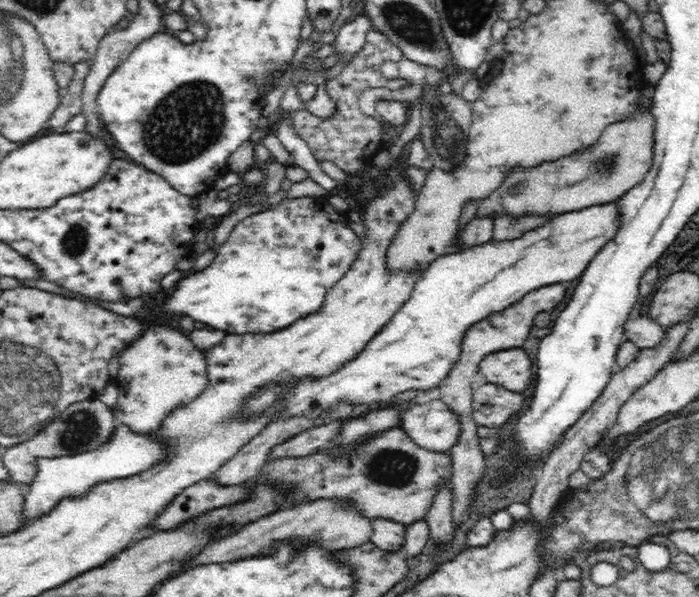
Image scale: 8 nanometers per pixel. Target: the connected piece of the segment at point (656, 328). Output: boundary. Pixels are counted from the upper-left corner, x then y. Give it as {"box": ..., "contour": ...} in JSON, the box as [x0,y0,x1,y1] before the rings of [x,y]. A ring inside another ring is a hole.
{"box":[625,316,665,349],"contour":[[[640,316],[636,320],[629,319],[625,325],[625,340],[633,342],[640,349],[656,348],[665,337],[665,329],[652,318]]]}

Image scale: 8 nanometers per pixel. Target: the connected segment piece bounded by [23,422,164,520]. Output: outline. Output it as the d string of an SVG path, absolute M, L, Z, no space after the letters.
M118 422L111 439L92 451L86 451L76 456L37 460L36 476L31 482L32 490L26 496L26 508L23 508L23 514L32 520L32 518L52 510L58 504L58 500L64 496L80 496L80 494L86 494L98 482L140 474L140 472L148 470L150 466L158 464L158 460L162 460L162 458L164 455L162 455L160 445L150 435L130 431L126 425Z

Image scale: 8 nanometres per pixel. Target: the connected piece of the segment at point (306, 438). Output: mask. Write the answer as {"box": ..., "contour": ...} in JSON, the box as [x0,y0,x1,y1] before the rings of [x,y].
{"box":[268,419,342,459],"contour":[[[336,419],[325,425],[305,430],[286,442],[273,446],[268,455],[276,459],[282,459],[284,456],[303,457],[318,451],[319,448],[330,448],[334,436],[340,430],[340,424],[342,419]]]}

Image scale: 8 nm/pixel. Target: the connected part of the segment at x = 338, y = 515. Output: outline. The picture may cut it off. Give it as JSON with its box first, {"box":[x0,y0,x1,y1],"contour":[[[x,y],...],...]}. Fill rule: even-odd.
{"box":[172,499,373,576],"contour":[[[317,499],[317,500],[308,500],[308,502],[302,502],[302,504],[296,504],[292,506],[288,506],[288,508],[280,509],[276,511],[275,513],[268,514],[265,517],[260,518],[258,522],[252,522],[252,524],[248,524],[248,526],[244,526],[240,532],[236,532],[236,534],[232,534],[232,536],[228,536],[228,538],[217,538],[213,542],[208,543],[201,553],[198,553],[191,561],[184,564],[184,566],[181,566],[180,572],[174,572],[172,576],[176,576],[178,573],[181,573],[182,571],[187,571],[188,569],[192,568],[192,566],[196,566],[196,564],[212,564],[212,562],[232,562],[232,560],[242,560],[242,558],[248,558],[248,556],[254,556],[254,554],[268,554],[268,548],[270,548],[270,544],[274,542],[274,540],[284,540],[284,538],[299,538],[300,540],[317,540],[325,550],[328,551],[340,551],[341,549],[349,549],[354,547],[360,547],[360,544],[364,544],[364,542],[368,542],[372,536],[373,533],[373,519],[365,518],[363,514],[361,514],[361,511],[359,508],[355,506],[351,502],[351,500],[346,500],[346,502],[340,503],[340,500],[337,499]]]}

